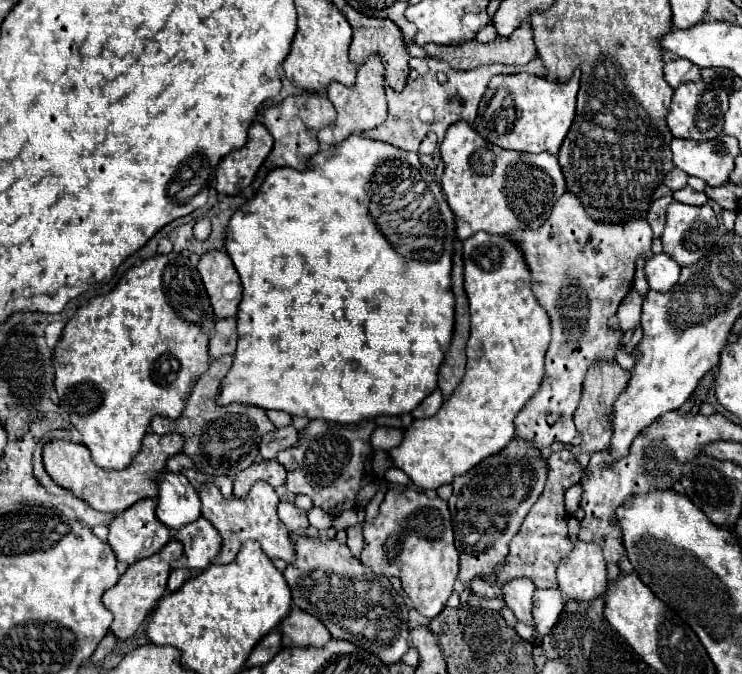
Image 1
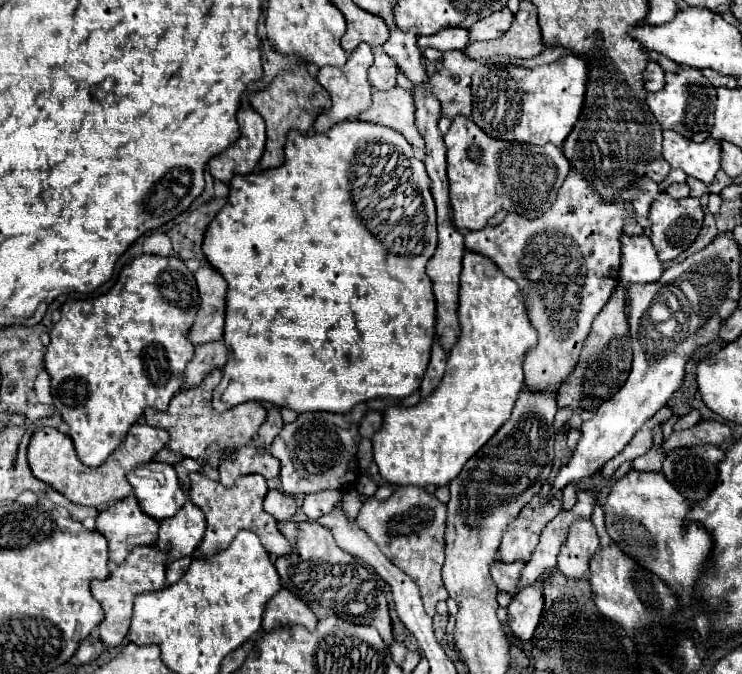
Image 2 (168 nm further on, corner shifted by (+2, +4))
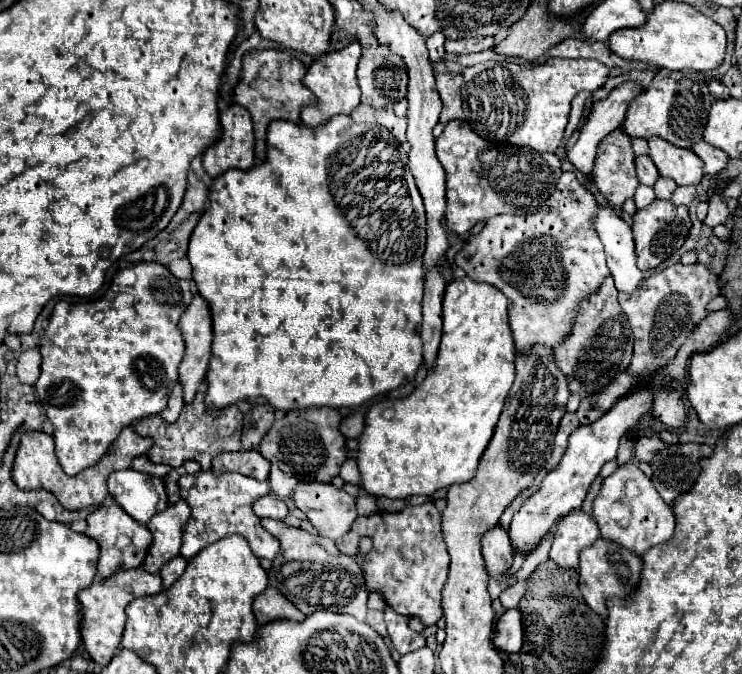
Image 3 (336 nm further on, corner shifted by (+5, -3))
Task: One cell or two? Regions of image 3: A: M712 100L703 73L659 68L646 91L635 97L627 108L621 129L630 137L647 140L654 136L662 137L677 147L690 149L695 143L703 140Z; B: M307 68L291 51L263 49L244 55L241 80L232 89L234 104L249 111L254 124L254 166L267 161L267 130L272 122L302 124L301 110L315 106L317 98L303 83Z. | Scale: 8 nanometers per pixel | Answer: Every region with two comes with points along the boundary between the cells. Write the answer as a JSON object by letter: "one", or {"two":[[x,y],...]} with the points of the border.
{"A":"one","B":"one"}

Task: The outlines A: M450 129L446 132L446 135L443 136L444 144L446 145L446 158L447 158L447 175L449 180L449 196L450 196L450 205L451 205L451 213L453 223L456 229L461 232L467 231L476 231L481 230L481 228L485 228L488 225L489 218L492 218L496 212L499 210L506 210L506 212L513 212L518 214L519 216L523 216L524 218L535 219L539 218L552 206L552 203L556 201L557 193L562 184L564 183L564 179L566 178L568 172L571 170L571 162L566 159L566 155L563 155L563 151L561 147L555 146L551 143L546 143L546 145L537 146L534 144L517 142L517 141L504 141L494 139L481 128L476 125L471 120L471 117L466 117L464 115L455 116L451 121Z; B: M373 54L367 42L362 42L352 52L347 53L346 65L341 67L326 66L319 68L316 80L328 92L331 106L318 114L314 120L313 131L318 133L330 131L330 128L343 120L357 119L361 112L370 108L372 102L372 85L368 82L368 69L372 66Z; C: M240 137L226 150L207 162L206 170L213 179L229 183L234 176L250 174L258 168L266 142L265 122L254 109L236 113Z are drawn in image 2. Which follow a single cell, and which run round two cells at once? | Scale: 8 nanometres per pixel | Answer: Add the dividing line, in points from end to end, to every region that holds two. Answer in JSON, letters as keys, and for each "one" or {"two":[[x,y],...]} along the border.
{"A":"one","B":"one","C":"one"}

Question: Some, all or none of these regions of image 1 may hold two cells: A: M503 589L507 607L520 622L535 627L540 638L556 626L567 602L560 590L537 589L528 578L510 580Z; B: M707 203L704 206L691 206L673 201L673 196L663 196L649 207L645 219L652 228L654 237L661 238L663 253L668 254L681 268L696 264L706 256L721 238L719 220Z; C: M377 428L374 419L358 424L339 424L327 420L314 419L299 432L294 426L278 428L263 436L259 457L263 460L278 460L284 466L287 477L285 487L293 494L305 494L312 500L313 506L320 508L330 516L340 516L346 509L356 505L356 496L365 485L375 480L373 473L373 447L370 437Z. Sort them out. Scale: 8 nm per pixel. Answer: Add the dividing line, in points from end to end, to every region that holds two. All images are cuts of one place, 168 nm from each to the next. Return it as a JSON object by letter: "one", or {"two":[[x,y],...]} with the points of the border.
{"A":{"two":[[537,589],[533,592],[532,596],[532,619],[535,626]]},"B":{"two":[[673,201],[665,212],[661,237]]},"C":{"two":[[299,432],[295,444],[284,448],[274,458]]}}

